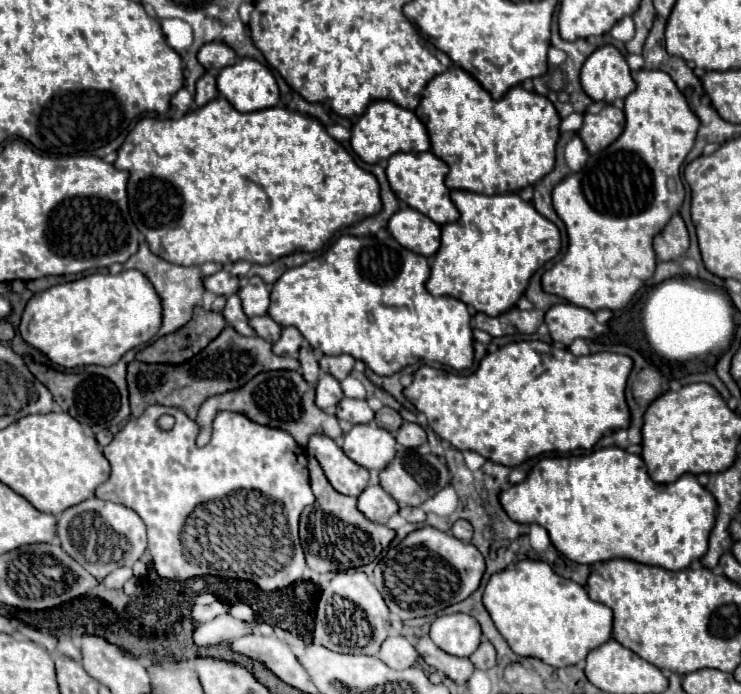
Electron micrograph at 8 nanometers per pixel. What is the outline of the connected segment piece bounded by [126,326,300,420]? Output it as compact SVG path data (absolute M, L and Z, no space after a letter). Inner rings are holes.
M226 326L218 338L214 338L198 356L182 362L182 364L146 364L146 362L130 362L128 364L128 398L132 416L140 416L148 406L180 406L190 420L196 418L198 408L210 396L218 396L230 390L244 386L250 378L264 370L300 370L300 362L292 356L276 356L272 352L272 344L252 336L240 336L234 328Z

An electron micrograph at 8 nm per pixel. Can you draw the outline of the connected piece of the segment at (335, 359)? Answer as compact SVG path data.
M340 354L340 356L322 356L320 358L320 368L326 374L332 374L336 380L344 380L354 366L354 358L348 354Z

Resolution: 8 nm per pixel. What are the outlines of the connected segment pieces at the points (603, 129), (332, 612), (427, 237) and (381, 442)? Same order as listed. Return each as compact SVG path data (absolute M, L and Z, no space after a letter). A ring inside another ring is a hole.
M612 104L604 106L598 114L584 114L584 124L578 130L578 136L584 140L584 146L590 154L598 154L608 144L612 144L624 130L624 112Z
M352 568L338 572L328 584L328 588L322 590L314 622L316 644L326 646L332 652L342 652L342 654L360 652L376 656L382 642L388 638L388 630L390 630L388 606L384 604L384 598L362 570Z
M400 208L388 222L390 236L410 252L432 256L440 246L440 226L414 208Z
M372 421L356 424L348 434L344 434L342 450L356 464L368 470L382 470L396 454L396 440L388 430L378 428Z

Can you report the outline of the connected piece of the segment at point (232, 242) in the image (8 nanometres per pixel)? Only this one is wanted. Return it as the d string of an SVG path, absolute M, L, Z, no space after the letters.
M222 96L214 98L202 108L196 108L182 118L142 118L134 130L126 136L124 144L118 150L118 158L114 162L118 170L126 170L130 174L128 178L128 204L130 204L130 216L136 224L136 228L144 234L150 250L160 256L166 262L180 264L180 266L202 266L206 262L218 262L228 264L236 260L246 260L252 264L270 264L282 256L288 256L292 252L316 252L320 250L340 228L346 228L354 222L364 220L364 216L372 216L380 212L380 190L376 184L376 178L362 170L354 158L332 138L326 134L324 126L308 116L302 116L298 112L288 112L284 108L264 108L256 112L242 114L234 110L228 100Z

